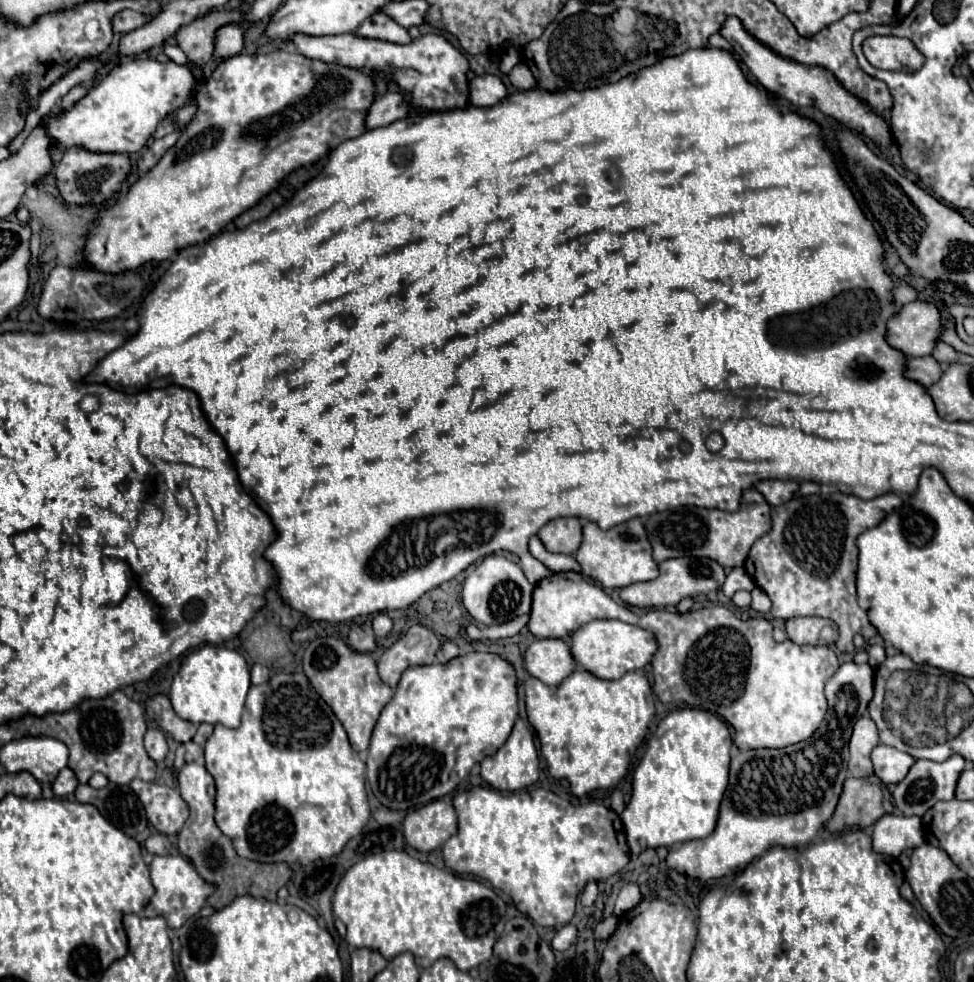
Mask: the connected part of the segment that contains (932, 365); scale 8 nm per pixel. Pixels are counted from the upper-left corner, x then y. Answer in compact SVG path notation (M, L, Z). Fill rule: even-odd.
M927 355L927 357L911 357L907 361L907 377L921 383L925 389L929 389L933 383L937 383L937 379L941 379L943 371L939 367L939 363Z

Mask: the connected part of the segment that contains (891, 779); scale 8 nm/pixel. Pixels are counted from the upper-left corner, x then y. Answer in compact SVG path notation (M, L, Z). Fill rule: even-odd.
M879 743L873 753L871 753L871 761L875 767L875 775L885 783L899 783L901 779L905 779L909 767L915 763L915 759L895 747L883 745Z

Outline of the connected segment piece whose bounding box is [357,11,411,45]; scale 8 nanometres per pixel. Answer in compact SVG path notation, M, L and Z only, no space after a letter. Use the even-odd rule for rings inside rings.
M375 13L371 15L359 29L357 35L361 37L371 37L371 39L383 39L389 43L411 43L411 37L405 27L401 27L395 19L389 19L385 13Z

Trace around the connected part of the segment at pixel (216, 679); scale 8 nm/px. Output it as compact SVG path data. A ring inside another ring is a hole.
M203 645L201 649L195 649L185 657L181 671L173 679L169 699L177 715L185 721L191 721L195 725L221 723L225 727L239 727L247 691L249 667L243 655L227 647Z

